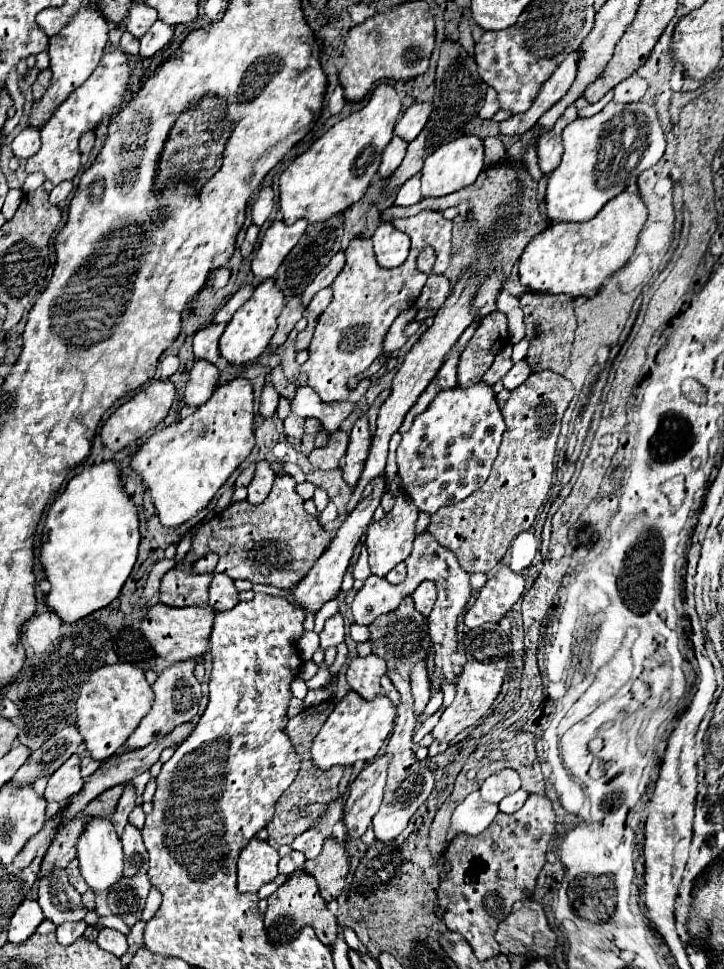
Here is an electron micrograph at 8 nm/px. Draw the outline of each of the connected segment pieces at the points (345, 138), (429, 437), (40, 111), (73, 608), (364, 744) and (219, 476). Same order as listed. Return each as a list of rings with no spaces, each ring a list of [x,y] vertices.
[[[380,83],[368,105],[330,127],[308,151],[298,155],[280,175],[280,211],[286,225],[306,219],[308,223],[326,221],[358,203],[380,167],[380,155],[392,139],[400,97],[394,87]]]
[[[480,381],[468,389],[456,387],[456,389],[438,393],[438,397],[434,397],[434,401],[428,405],[428,409],[414,419],[410,431],[402,437],[402,443],[396,451],[398,475],[402,479],[402,485],[408,493],[408,497],[412,499],[412,503],[420,511],[432,515],[440,507],[454,505],[454,503],[466,499],[468,495],[472,495],[474,491],[478,491],[490,475],[494,457],[498,455],[498,445],[502,439],[504,427],[506,425],[504,425],[500,407],[496,403],[496,395],[494,395],[492,387],[486,385],[484,381]]]
[[[92,1],[86,9],[78,11],[72,21],[68,23],[68,27],[64,27],[58,35],[50,37],[48,43],[48,53],[50,53],[50,69],[52,69],[52,81],[46,89],[46,93],[42,95],[40,101],[34,101],[32,111],[30,111],[30,125],[40,129],[46,119],[50,119],[50,113],[54,113],[54,109],[76,89],[80,87],[90,73],[98,67],[98,61],[102,57],[102,51],[106,47],[108,41],[108,23],[102,19],[102,13],[98,13],[96,9],[96,1]]]
[[[114,461],[92,465],[68,481],[66,491],[52,503],[46,515],[44,535],[46,541],[40,547],[40,563],[44,567],[46,579],[52,585],[50,593],[46,595],[46,605],[60,617],[62,623],[76,623],[90,613],[108,607],[118,597],[124,581],[128,579],[136,563],[140,533],[136,505],[132,497],[124,491]]]
[[[350,691],[336,705],[336,709],[330,713],[324,727],[316,735],[312,749],[310,749],[312,763],[318,769],[326,771],[334,765],[346,767],[346,765],[354,765],[356,761],[372,761],[378,755],[380,747],[384,745],[384,739],[392,731],[394,719],[396,719],[396,707],[392,705],[388,697],[378,695],[374,701],[364,701],[358,693]]]
[[[234,379],[218,387],[190,417],[154,433],[136,451],[130,467],[150,491],[162,527],[176,529],[206,509],[216,491],[250,455],[256,445],[252,405],[252,383],[248,379]]]

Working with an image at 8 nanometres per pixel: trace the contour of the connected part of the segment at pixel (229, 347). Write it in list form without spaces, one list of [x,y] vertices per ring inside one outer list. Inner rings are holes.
[[[266,279],[264,283],[260,283],[256,287],[254,295],[236,311],[236,315],[228,323],[226,331],[222,333],[222,337],[220,337],[220,355],[230,365],[244,365],[244,363],[250,363],[250,361],[258,359],[264,353],[264,349],[268,347],[268,343],[274,335],[276,321],[278,321],[278,315],[280,315],[284,303],[286,303],[286,299],[278,291],[274,279]]]

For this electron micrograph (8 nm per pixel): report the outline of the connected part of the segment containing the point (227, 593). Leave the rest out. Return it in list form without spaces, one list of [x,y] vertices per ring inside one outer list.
[[[214,573],[210,583],[210,607],[214,611],[228,611],[238,603],[238,591],[234,581],[226,575]]]

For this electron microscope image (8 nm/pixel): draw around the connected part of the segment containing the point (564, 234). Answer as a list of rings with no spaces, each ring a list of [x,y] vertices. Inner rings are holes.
[[[628,191],[620,193],[614,197],[594,219],[584,221],[584,223],[572,223],[572,221],[560,221],[560,223],[550,223],[546,231],[536,235],[528,247],[524,249],[520,257],[520,281],[528,291],[536,293],[564,293],[572,299],[576,297],[588,297],[594,295],[608,277],[612,277],[618,269],[622,269],[628,259],[634,255],[636,243],[638,243],[638,233],[642,231],[646,223],[646,205],[640,199],[640,195],[632,195]]]

